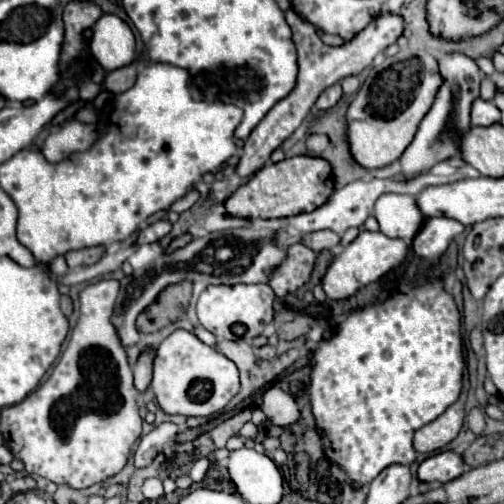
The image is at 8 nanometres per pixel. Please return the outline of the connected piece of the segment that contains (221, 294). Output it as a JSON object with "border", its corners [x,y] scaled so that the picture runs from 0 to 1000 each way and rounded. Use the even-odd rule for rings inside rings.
{"border":[[[528,562],[512,565],[417,565],[409,569],[389,601],[389,621],[405,653],[425,661],[433,673],[476,673],[476,669],[512,669],[524,649],[540,637],[540,601],[544,577]]]}

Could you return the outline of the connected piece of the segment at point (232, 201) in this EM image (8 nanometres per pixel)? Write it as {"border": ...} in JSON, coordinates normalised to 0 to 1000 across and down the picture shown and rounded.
{"border":[[[591,308],[512,335],[456,395],[448,395],[444,407],[448,419],[468,431],[556,435],[556,431],[615,423],[639,411],[639,403],[655,395],[659,379],[663,379],[663,347],[655,347],[655,323],[647,323],[647,315],[639,312]]]}

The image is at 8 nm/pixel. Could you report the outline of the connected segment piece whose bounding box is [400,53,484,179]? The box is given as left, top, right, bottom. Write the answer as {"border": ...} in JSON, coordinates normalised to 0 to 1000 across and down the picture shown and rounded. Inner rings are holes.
{"border":[[[893,105],[885,113],[873,113],[869,125],[873,125],[873,145],[881,153],[881,165],[869,177],[869,188],[865,188],[857,216],[837,236],[821,280],[798,304],[798,315],[794,315],[798,343],[794,347],[806,355],[825,351],[825,347],[849,339],[857,327],[909,308],[905,280],[929,260],[929,252],[933,252],[933,208],[952,188],[948,177],[952,177],[952,161],[956,161],[960,145],[952,141],[952,133],[937,117],[909,109],[909,105]]]}

